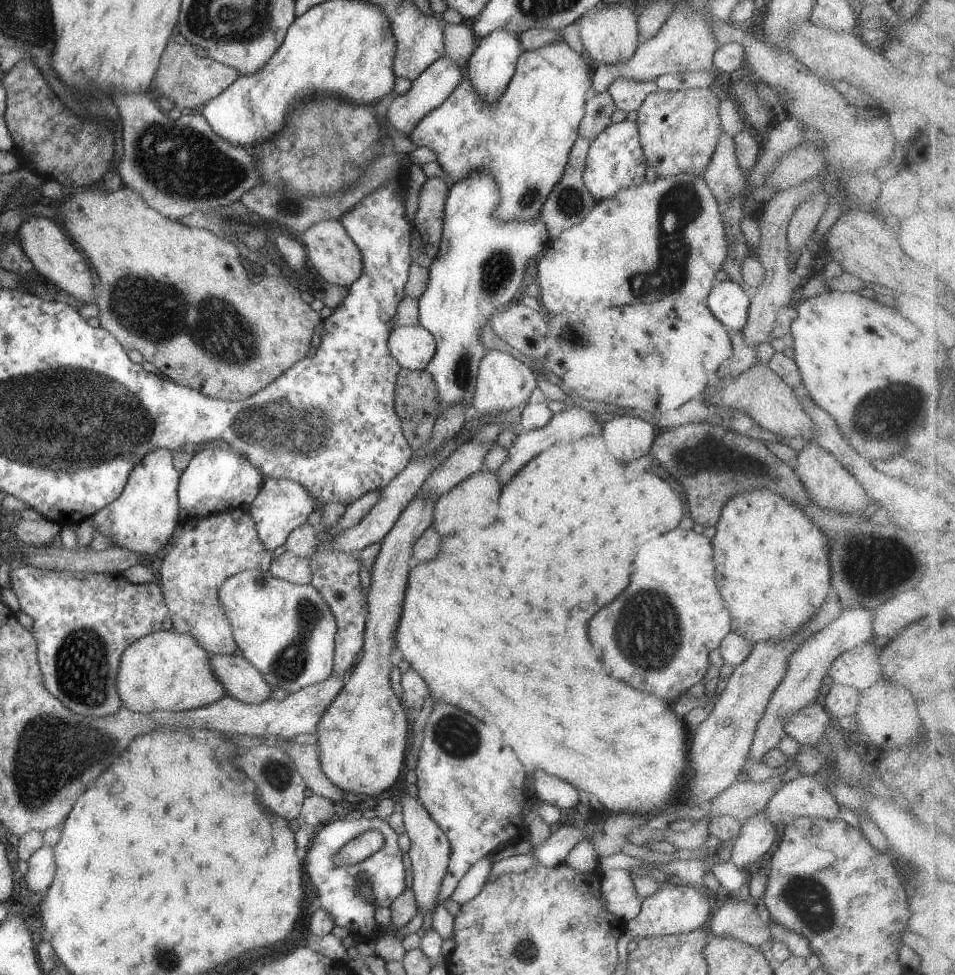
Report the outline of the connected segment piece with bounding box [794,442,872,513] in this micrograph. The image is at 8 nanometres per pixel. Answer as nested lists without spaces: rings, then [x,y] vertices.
[[[807,444],[799,453],[795,471],[803,482],[803,487],[821,509],[832,509],[841,513],[853,513],[871,509],[871,503],[862,485],[852,474],[848,473],[843,464],[828,450],[818,444]]]

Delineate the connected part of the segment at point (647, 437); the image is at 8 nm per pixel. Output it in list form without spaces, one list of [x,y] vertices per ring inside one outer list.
[[[617,415],[603,424],[600,436],[614,457],[622,462],[633,462],[648,454],[657,437],[657,430],[643,415]]]

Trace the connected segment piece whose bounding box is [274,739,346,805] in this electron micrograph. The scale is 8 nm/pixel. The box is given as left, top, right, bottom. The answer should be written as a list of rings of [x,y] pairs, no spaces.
[[[278,739],[274,740],[274,743],[280,744],[280,747],[292,758],[297,771],[302,775],[307,788],[310,788],[313,794],[326,797],[336,805],[346,801],[344,799],[346,793],[324,774],[317,744],[301,745],[294,740],[280,741]]]

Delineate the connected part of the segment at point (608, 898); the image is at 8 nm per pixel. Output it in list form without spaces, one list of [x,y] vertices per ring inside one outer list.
[[[609,869],[601,875],[601,897],[604,906],[619,919],[628,922],[630,919],[636,918],[641,911],[641,904],[644,900],[635,889],[630,871],[626,869]]]

